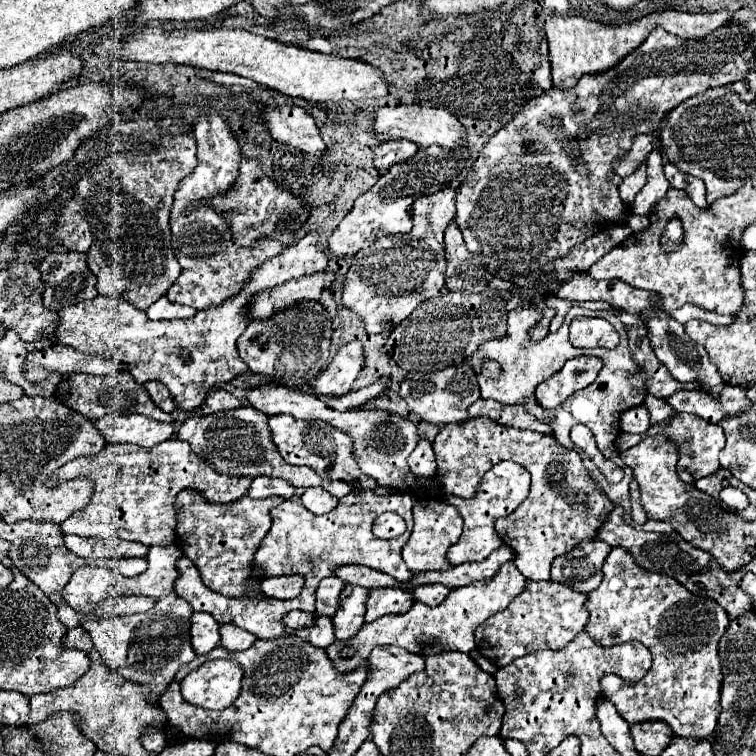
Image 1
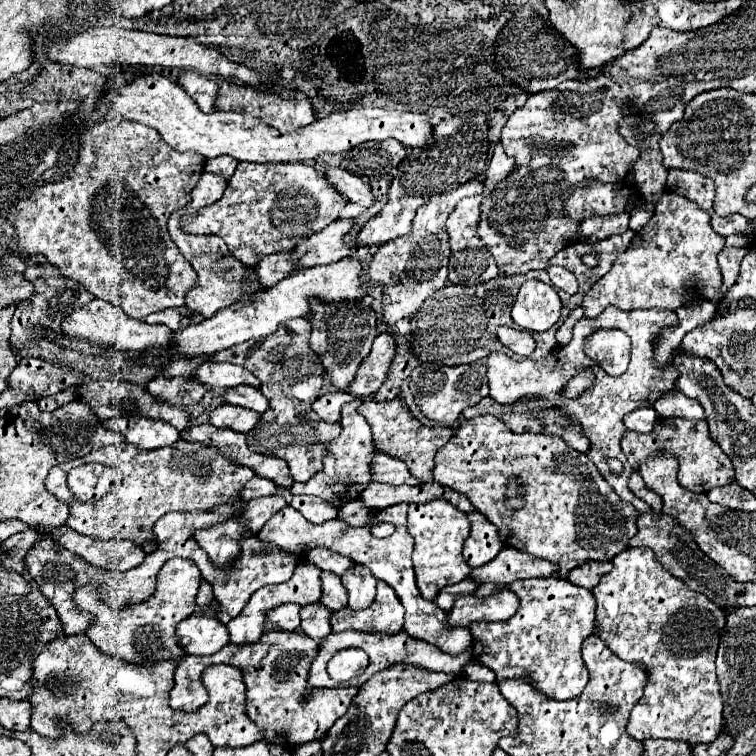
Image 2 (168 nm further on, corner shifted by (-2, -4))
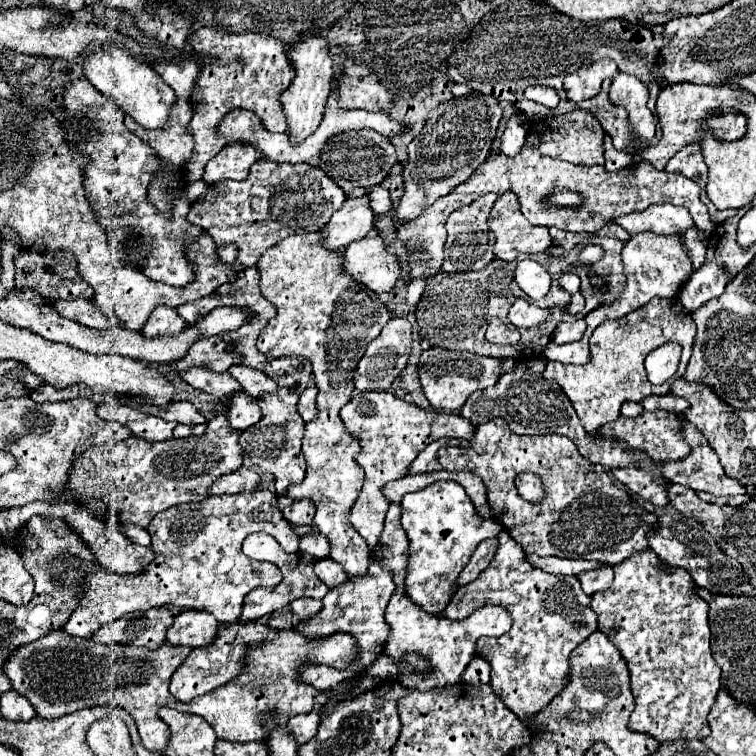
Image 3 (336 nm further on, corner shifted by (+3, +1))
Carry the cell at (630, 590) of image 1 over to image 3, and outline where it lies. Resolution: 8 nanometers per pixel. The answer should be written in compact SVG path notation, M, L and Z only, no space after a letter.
M653 550L637 552L613 568L613 584L593 596L591 608L599 616L599 630L619 648L631 672L635 710L631 714L629 728L635 732L647 732L659 742L677 738L703 740L711 732L707 714L721 688L721 668L715 664L709 648L709 606L693 592L695 584L685 570L671 568L671 572L665 572L665 568L667 564L661 562Z

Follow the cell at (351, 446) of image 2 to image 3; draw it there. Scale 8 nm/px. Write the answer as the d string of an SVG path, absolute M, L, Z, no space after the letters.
M323 232L289 236L269 248L257 262L261 274L261 294L275 306L277 314L261 330L257 348L273 358L305 356L313 364L317 394L317 418L305 424L303 456L307 474L301 484L289 488L287 496L295 500L311 500L315 506L313 524L331 542L331 558L339 562L347 576L365 576L369 566L369 546L353 530L349 510L363 486L363 470L355 464L359 442L347 432L339 410L353 392L353 374L365 348L375 340L391 314L381 298L365 288L365 284L347 276L341 268L341 252L321 244Z

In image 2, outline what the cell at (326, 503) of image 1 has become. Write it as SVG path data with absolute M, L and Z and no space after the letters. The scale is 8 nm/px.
M294 495L292 507L298 509L310 523L324 523L338 517L338 509L334 509L334 505L330 505L328 501L322 501L320 497Z

